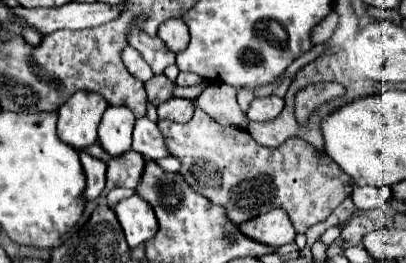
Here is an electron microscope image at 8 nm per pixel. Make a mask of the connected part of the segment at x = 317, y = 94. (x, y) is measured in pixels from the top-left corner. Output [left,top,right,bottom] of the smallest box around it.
[295,83,344,120]

